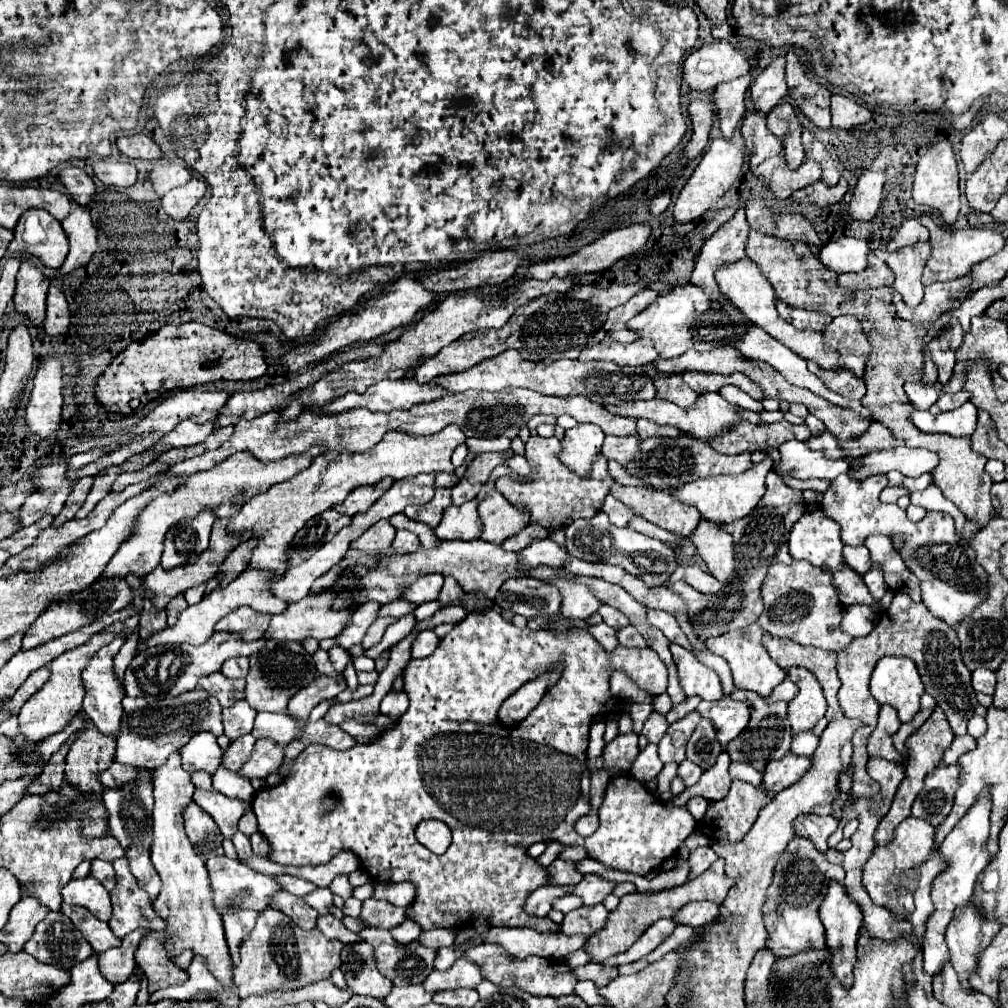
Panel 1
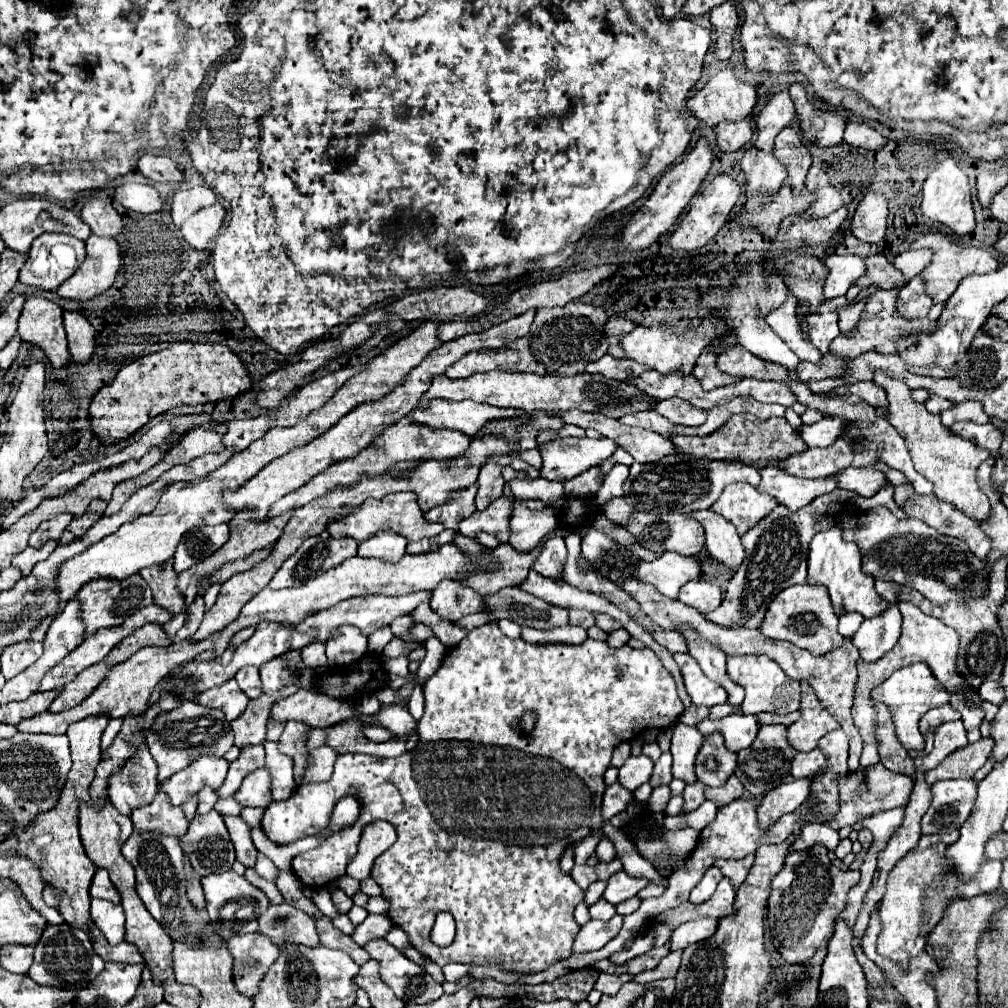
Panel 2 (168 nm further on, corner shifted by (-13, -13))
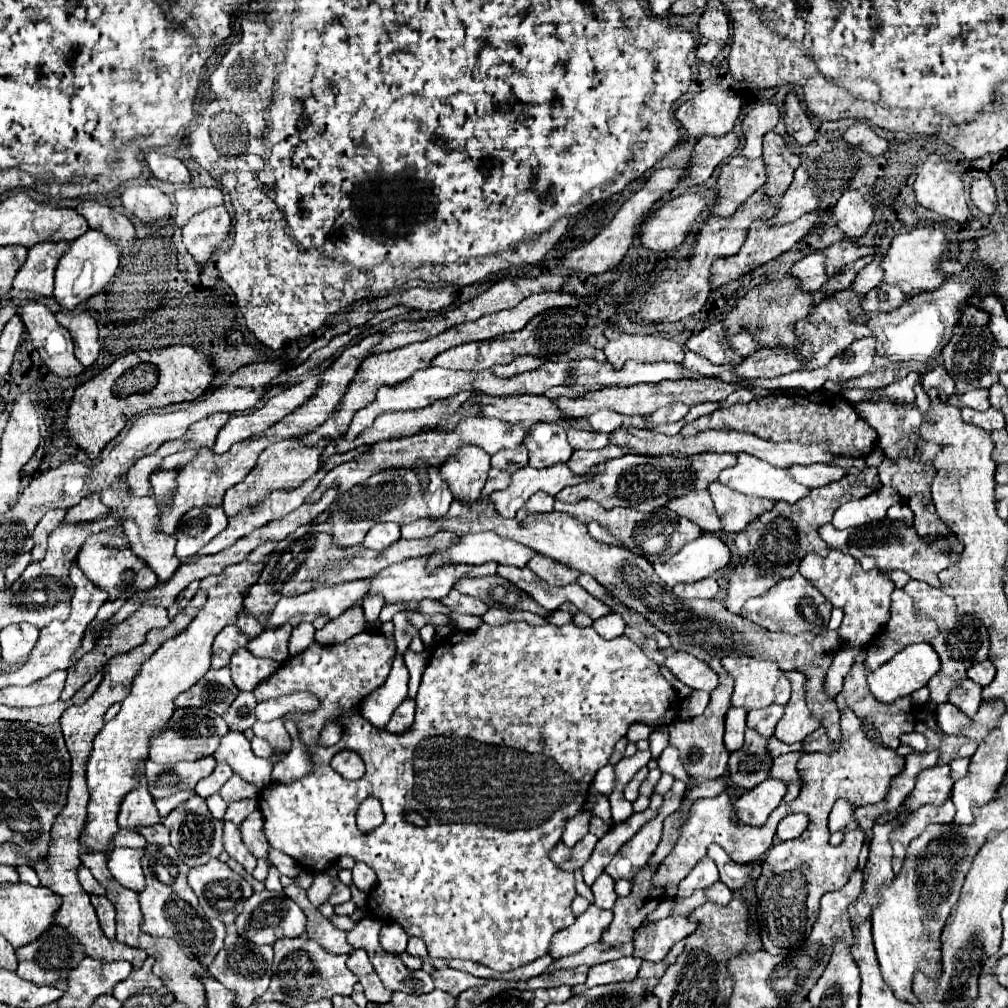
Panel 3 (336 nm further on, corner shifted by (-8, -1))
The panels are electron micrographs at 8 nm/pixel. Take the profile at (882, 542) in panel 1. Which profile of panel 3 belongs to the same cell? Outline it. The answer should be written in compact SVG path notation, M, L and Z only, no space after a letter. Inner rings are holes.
M910 580L904 586L904 590L916 600L916 606L920 606L920 612L928 612L928 616L932 616L940 624L940 636L936 636L936 640L932 642L932 648L940 656L942 670L928 682L928 688L930 688L930 700L936 700L936 704L944 704L948 702L950 690L954 686L962 686L962 682L966 680L968 668L988 660L988 650L990 650L988 630L978 618L970 614L958 614L954 598L946 596L940 588L934 588L920 580Z

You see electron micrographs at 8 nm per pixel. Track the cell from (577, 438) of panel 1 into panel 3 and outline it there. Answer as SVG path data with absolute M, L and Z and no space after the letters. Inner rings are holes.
M540 422L530 428L524 446L528 448L530 454L528 464L532 468L548 468L560 462L568 462L574 452L566 438L566 428L546 422Z

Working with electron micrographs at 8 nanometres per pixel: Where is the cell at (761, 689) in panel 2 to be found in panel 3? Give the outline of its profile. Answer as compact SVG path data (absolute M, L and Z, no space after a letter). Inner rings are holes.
M722 658L722 666L726 672L734 678L734 694L732 694L732 706L742 706L746 710L754 708L766 708L770 704L786 704L790 698L790 680L786 678L786 672L780 670L776 660L764 660L764 658Z

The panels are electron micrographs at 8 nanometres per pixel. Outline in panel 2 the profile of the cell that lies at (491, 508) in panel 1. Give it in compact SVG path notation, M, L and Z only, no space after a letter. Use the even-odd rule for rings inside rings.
M515 506L511 516L511 538L509 544L519 552L531 552L539 540L557 528L557 510L541 510L533 512L525 506Z

